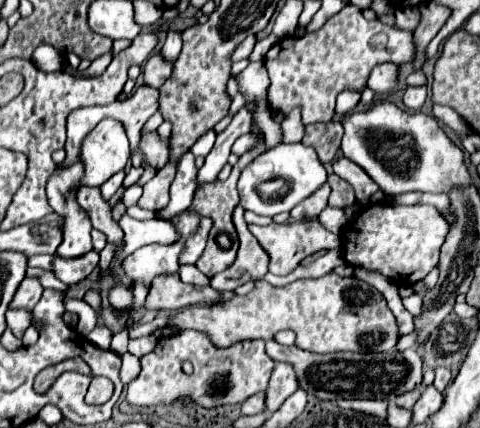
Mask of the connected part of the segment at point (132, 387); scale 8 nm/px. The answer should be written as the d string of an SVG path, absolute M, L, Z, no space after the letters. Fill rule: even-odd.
M184 330L172 336L162 336L156 348L140 358L142 372L136 380L128 384L126 402L138 408L154 408L154 406L170 406L174 402L190 400L200 408L218 408L226 404L242 404L246 398L264 392L268 386L270 372L274 362L268 358L264 350L264 340L246 340L238 342L226 350L214 348L208 336ZM190 360L194 372L186 376L180 370L180 364Z

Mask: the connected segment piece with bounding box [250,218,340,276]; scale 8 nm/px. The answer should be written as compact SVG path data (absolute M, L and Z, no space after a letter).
M316 218L312 220L302 220L294 224L270 224L270 226L250 226L250 232L256 236L260 246L268 252L270 264L268 270L272 274L288 274L292 272L304 258L320 252L320 250L334 250L340 246L340 238L332 236Z

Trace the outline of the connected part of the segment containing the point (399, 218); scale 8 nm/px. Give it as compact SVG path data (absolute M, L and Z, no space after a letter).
M372 204L364 208L354 220L350 220L342 230L342 258L350 266L380 272L396 284L412 286L424 280L438 264L440 246L444 244L446 234L448 222L434 206Z

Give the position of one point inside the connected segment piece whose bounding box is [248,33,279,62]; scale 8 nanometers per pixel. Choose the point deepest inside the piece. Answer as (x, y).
(261, 47)

